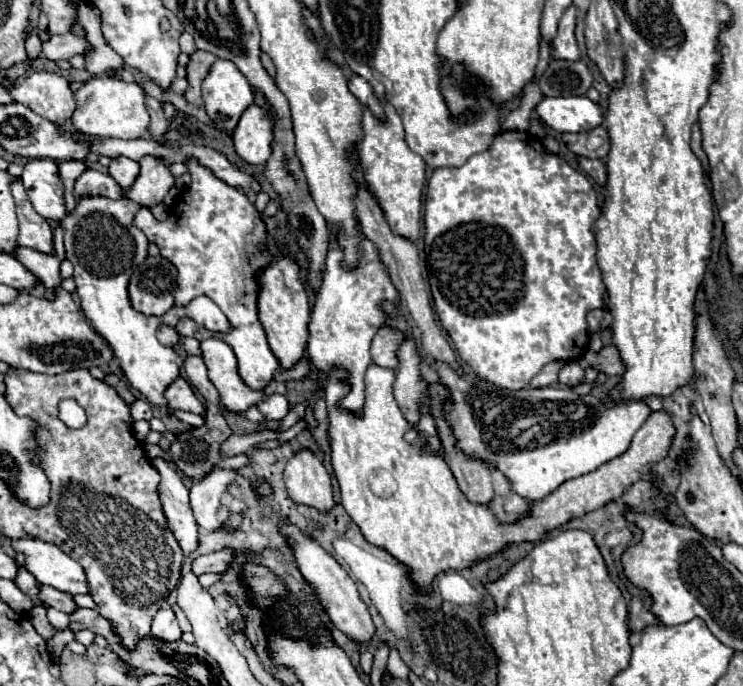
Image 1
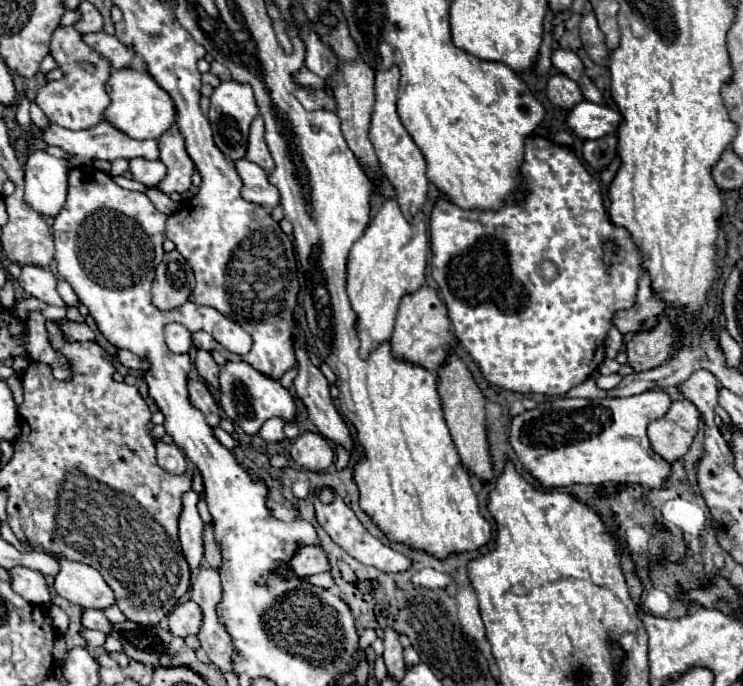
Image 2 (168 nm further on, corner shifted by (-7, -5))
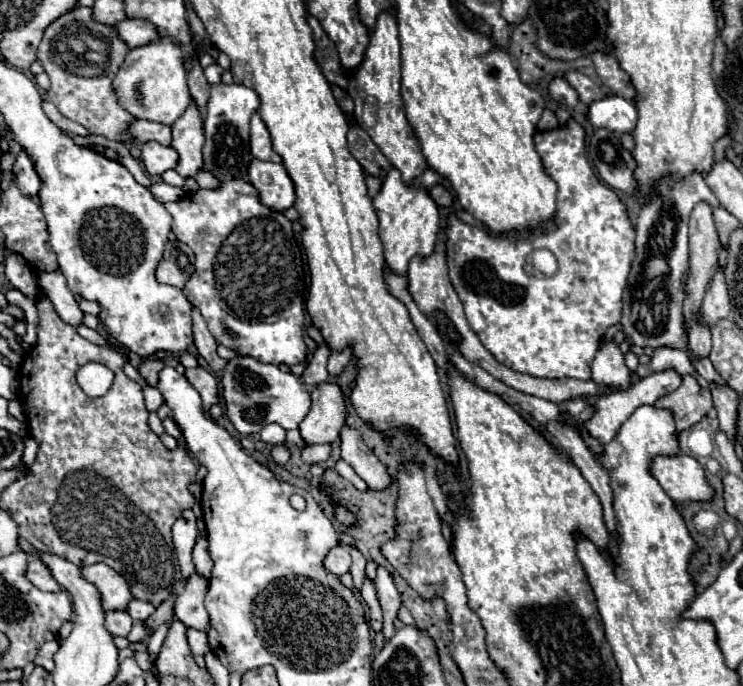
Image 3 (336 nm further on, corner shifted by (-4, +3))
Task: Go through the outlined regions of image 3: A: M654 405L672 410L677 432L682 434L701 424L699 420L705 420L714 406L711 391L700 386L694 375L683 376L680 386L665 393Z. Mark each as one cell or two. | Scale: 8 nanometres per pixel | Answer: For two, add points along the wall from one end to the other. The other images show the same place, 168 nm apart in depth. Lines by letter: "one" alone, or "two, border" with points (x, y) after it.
A: one

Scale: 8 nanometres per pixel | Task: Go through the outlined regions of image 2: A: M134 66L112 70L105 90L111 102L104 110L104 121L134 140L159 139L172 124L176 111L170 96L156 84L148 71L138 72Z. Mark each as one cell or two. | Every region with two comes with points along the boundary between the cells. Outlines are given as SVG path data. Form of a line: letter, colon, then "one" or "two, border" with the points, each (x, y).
A: one

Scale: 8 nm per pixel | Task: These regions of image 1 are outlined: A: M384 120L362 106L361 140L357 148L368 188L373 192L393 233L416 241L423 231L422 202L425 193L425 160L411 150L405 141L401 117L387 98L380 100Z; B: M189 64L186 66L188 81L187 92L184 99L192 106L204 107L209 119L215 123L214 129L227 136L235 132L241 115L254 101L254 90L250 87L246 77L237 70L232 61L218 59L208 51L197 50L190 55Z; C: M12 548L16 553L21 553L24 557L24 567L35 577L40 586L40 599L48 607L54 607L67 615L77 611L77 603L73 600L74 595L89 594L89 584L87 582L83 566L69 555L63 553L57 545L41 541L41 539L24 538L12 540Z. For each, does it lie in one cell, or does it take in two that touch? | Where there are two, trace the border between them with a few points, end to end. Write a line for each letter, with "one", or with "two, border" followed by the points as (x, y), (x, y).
A: one
B: two, border (217, 58), (201, 83), (203, 106)
C: two, border (40, 586), (52, 586), (72, 596)

